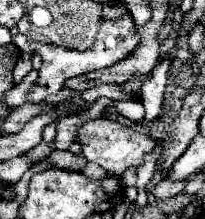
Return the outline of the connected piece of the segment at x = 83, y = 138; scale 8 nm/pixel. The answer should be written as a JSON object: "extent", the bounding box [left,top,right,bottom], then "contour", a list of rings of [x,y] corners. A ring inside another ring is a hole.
{"extent":[77,118,157,176],"contour":[[[107,118],[85,122],[77,134],[77,142],[83,146],[83,156],[105,168],[111,176],[121,176],[127,168],[139,168],[145,162],[145,154],[151,154],[157,146],[157,142],[149,136]]]}

